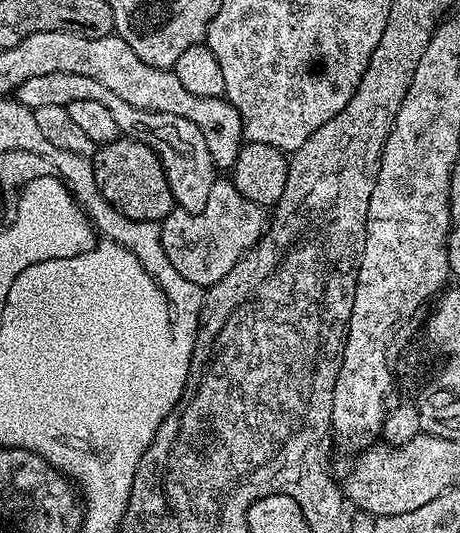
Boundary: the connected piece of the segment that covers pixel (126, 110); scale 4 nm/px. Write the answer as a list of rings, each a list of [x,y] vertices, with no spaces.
[[[45,73],[38,77],[29,77],[20,85],[17,92],[18,102],[32,109],[43,105],[59,105],[68,107],[73,101],[97,101],[109,109],[109,113],[117,120],[117,129],[126,138],[136,139],[152,147],[159,155],[161,165],[165,169],[165,177],[169,181],[169,189],[175,198],[175,206],[180,211],[201,213],[209,201],[209,192],[213,190],[217,178],[217,168],[209,153],[209,145],[205,145],[205,137],[193,121],[185,121],[185,117],[177,117],[173,113],[157,113],[137,109],[129,105],[129,101],[121,101],[113,89],[105,89],[101,81],[93,81],[93,77],[84,77],[81,73]]]

